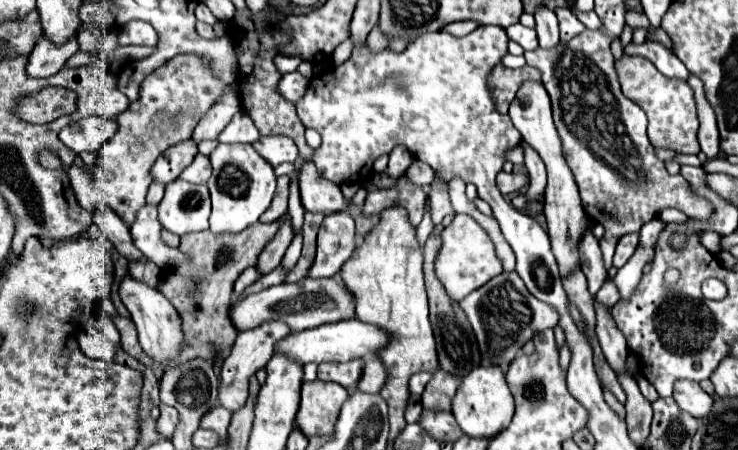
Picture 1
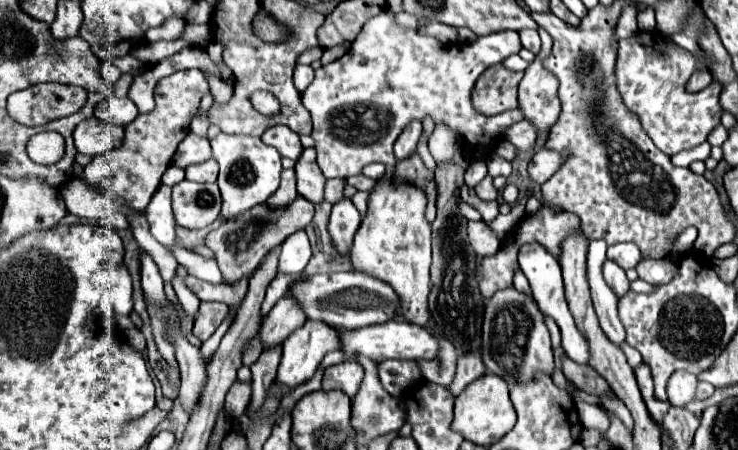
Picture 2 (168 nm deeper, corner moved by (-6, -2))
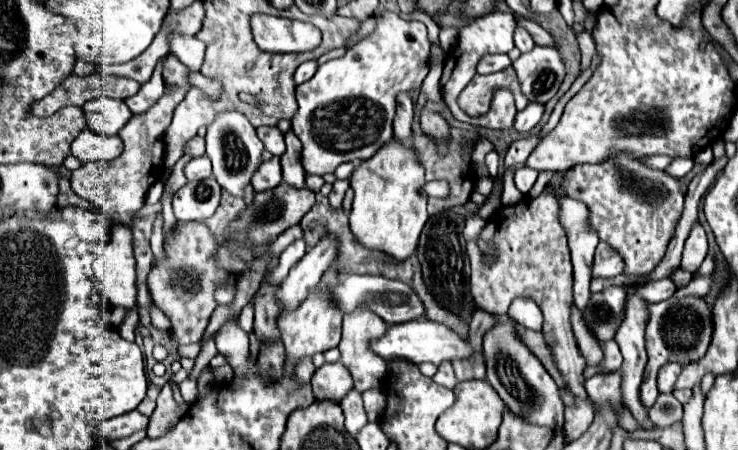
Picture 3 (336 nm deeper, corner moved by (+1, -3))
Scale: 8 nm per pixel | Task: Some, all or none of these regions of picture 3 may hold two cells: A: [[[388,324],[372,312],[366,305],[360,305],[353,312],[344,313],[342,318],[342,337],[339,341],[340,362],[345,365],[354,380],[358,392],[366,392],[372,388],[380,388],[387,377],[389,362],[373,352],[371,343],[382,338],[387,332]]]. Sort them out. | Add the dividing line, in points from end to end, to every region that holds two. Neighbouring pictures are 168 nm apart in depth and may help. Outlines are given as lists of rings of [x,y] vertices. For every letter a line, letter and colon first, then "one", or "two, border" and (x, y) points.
A: one

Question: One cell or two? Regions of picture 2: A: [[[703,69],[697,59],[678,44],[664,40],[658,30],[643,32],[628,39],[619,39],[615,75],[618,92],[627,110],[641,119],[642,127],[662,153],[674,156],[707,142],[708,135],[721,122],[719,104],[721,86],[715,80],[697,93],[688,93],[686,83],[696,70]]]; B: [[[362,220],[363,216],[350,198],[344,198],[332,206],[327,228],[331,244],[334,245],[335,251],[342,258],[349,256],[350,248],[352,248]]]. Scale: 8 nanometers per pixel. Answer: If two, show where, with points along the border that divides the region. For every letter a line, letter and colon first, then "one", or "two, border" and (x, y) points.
A: one
B: one

